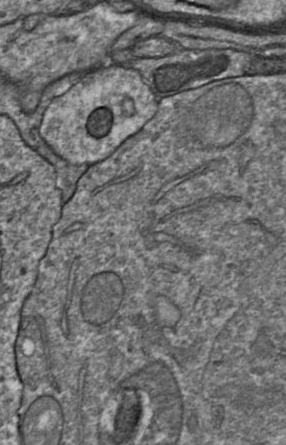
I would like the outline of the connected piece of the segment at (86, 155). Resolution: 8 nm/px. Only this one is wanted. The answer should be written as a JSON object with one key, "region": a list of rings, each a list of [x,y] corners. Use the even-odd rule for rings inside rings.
{"region":[[[109,64],[91,71],[84,72],[83,77],[73,85],[66,93],[55,97],[46,108],[40,127],[39,134],[51,149],[61,158],[73,165],[92,165],[109,157],[127,138],[139,132],[142,127],[156,114],[158,109],[158,98],[152,92],[149,85],[143,80],[138,71],[128,65]]]}

